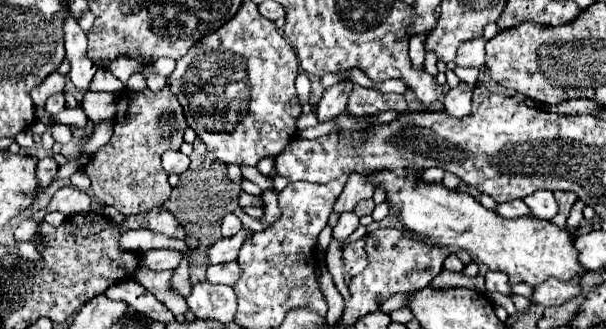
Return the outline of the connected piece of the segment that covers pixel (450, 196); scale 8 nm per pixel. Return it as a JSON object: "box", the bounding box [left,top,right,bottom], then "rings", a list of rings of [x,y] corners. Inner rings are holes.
{"box":[367,173,587,287],"rings":[[[375,173],[367,175],[373,185],[385,185],[387,191],[387,201],[391,203],[393,213],[401,213],[401,223],[419,237],[435,237],[435,243],[453,247],[453,249],[465,249],[473,259],[485,263],[491,271],[503,271],[509,275],[509,285],[525,283],[529,287],[535,287],[549,277],[555,277],[559,281],[571,281],[573,277],[583,277],[587,271],[579,263],[577,249],[573,247],[573,237],[569,235],[567,229],[557,227],[551,221],[543,221],[537,217],[519,217],[519,219],[503,219],[497,217],[497,213],[485,209],[477,199],[473,199],[467,193],[447,189],[443,183],[437,185],[425,185],[421,177],[393,177],[393,173]]]}

